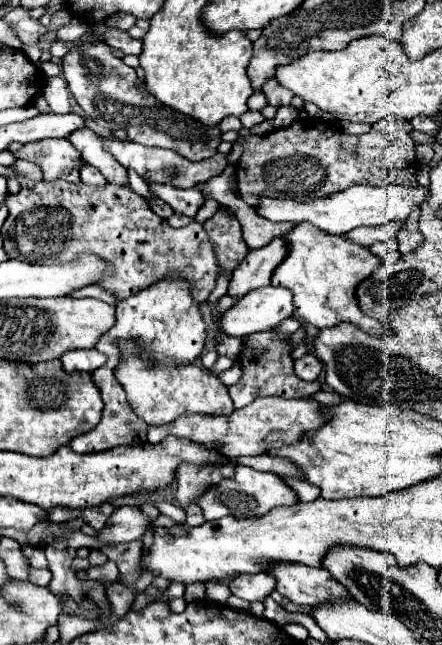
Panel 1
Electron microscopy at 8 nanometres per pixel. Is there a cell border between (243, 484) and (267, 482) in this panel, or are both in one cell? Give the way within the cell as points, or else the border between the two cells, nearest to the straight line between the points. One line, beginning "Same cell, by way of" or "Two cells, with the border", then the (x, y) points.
Same cell, by way of (257, 484)

